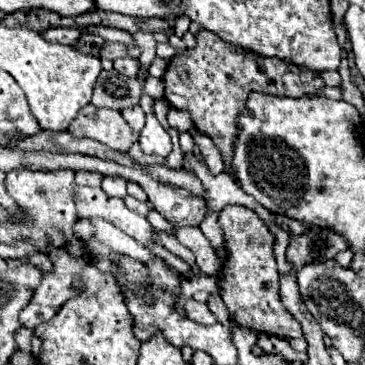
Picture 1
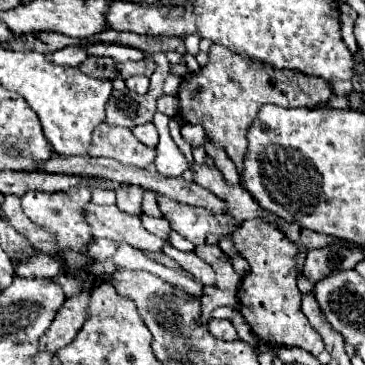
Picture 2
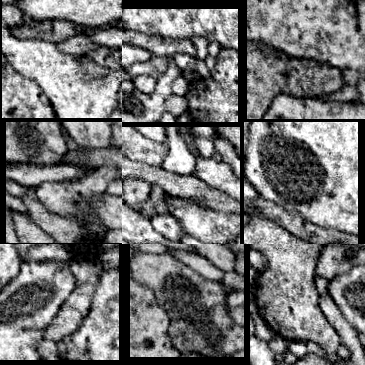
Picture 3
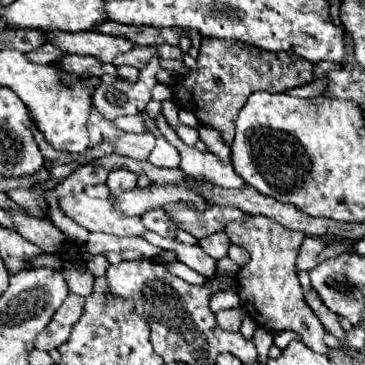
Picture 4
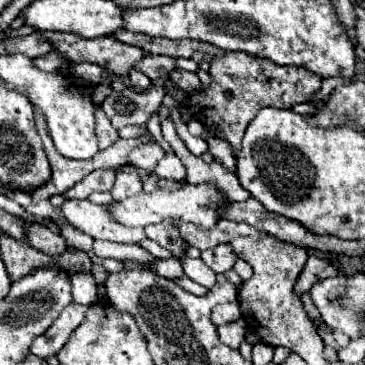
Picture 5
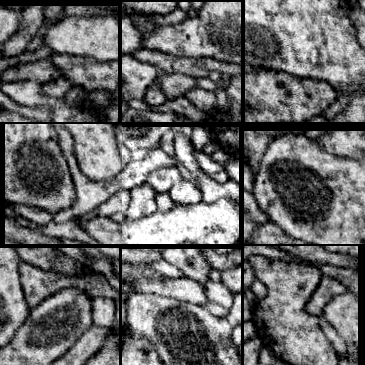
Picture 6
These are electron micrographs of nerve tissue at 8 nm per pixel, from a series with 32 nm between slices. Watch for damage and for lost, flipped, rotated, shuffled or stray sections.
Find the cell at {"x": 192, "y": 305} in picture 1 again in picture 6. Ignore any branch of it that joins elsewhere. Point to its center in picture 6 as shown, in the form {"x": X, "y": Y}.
{"x": 248, "y": 357}

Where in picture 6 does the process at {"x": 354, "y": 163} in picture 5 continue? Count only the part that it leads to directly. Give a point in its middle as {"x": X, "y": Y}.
{"x": 352, "y": 210}

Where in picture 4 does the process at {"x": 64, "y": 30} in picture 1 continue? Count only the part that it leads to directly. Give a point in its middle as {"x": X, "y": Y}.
{"x": 49, "y": 54}

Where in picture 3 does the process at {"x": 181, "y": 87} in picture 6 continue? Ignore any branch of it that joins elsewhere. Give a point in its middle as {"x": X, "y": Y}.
{"x": 157, "y": 66}

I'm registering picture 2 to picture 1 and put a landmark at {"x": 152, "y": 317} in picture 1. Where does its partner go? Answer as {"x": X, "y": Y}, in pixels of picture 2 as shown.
{"x": 173, "y": 334}

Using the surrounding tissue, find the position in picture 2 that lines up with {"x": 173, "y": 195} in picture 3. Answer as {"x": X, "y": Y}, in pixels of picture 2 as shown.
{"x": 165, "y": 198}

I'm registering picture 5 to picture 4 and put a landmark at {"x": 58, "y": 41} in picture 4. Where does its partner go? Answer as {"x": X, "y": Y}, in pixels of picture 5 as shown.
{"x": 70, "y": 47}

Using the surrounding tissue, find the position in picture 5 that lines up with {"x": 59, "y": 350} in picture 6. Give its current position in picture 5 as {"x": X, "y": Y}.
{"x": 39, "y": 327}

